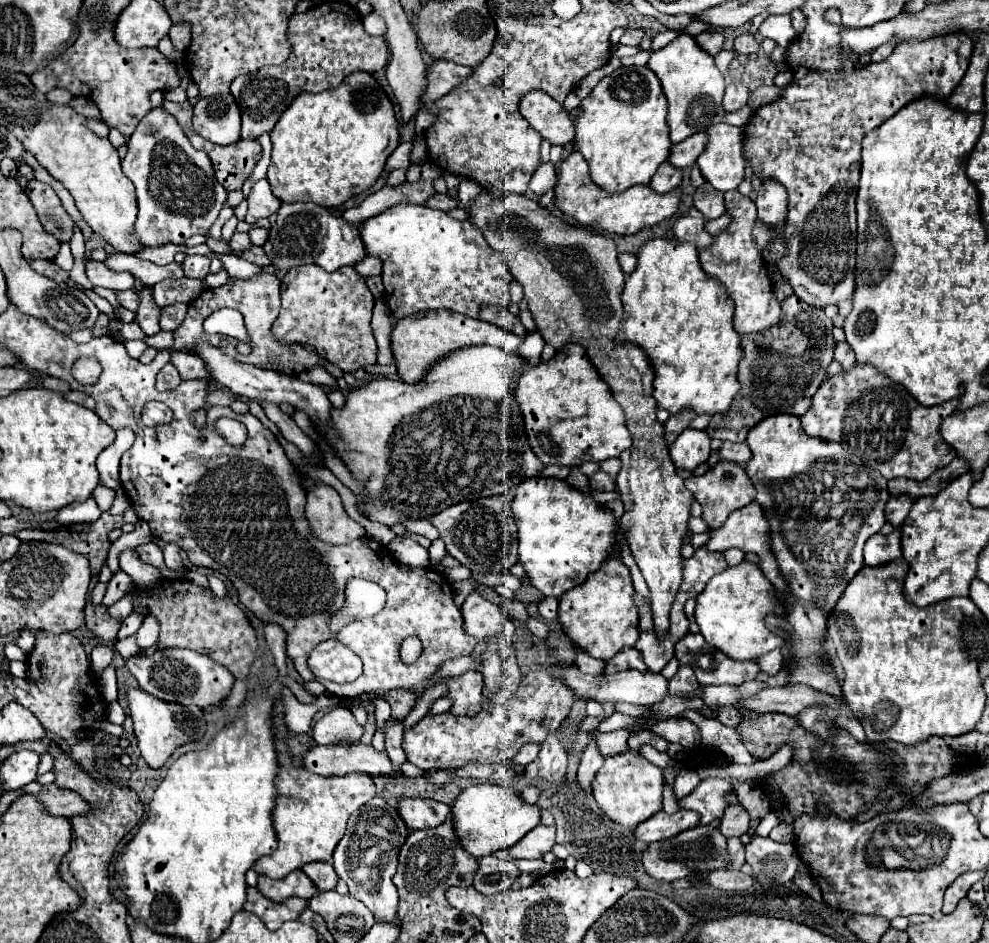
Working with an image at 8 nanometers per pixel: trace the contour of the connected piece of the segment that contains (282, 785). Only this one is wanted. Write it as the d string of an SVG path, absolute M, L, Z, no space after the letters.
M302 765L282 769L276 777L276 791L278 797L272 809L272 823L278 849L268 857L258 859L254 865L258 875L270 879L284 879L290 871L296 871L310 861L332 861L334 847L346 831L348 817L376 795L370 775L352 773L346 777L320 777Z

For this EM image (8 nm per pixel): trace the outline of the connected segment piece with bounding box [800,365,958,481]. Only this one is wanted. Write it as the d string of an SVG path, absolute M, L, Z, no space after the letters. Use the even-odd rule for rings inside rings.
M854 365L850 373L838 373L822 383L810 409L800 419L808 435L848 445L866 467L874 467L888 481L896 477L924 481L956 457L938 433L940 423L956 407L958 399L950 399L938 407L924 407L904 387L892 383L872 365Z

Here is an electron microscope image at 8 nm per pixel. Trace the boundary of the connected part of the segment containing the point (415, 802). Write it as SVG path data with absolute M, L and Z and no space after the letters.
M404 797L400 803L400 815L412 831L438 827L448 819L448 813L450 813L450 807L434 799Z

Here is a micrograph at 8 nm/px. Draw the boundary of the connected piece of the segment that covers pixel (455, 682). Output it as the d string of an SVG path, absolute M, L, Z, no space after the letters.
M466 671L458 677L448 677L448 697L452 699L450 713L474 717L480 713L482 703L482 673Z

